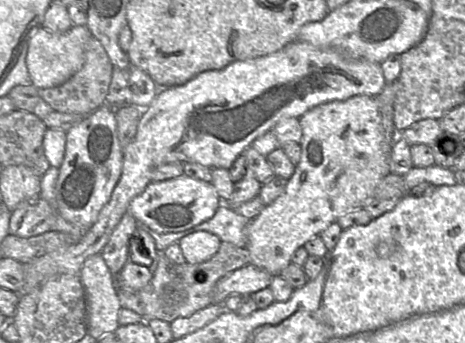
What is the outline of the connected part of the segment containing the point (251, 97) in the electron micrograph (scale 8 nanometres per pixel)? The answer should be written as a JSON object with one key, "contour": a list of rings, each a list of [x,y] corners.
{"contour":[[[295,39],[272,54],[246,61],[234,61],[220,70],[205,71],[180,86],[160,91],[149,107],[141,108],[143,111],[136,135],[123,150],[120,178],[96,222],[72,246],[24,263],[24,282],[19,295],[30,293],[45,280],[58,275],[80,275],[85,259],[101,253],[113,229],[127,212],[129,203],[151,182],[151,172],[157,166],[165,163],[194,162],[210,169],[229,169],[255,139],[272,130],[280,120],[299,118],[309,109],[332,100],[346,100],[356,95],[376,97],[385,84],[379,63],[355,59],[339,50],[317,47]]]}

